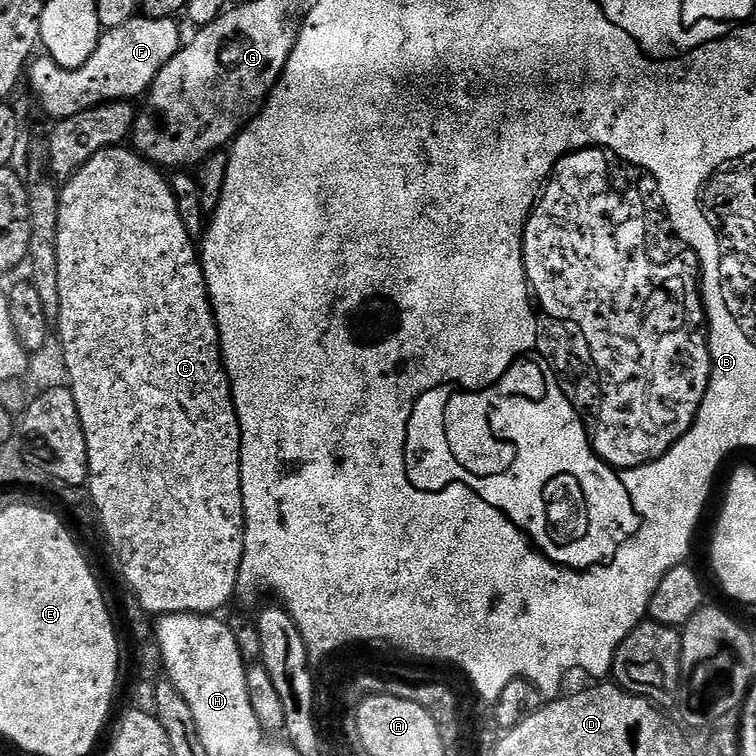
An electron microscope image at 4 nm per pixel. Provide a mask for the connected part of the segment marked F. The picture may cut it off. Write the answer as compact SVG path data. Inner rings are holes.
M140 14L140 17L137 15L117 28L109 28L103 33L96 53L77 68L63 68L51 56L41 55L41 60L37 59L30 68L32 88L41 106L50 115L56 116L57 121L61 121L96 108L99 104L114 100L128 102L133 99L131 96L143 97L151 89L158 73L176 57L182 47L180 28L175 22L172 18L156 19Z

